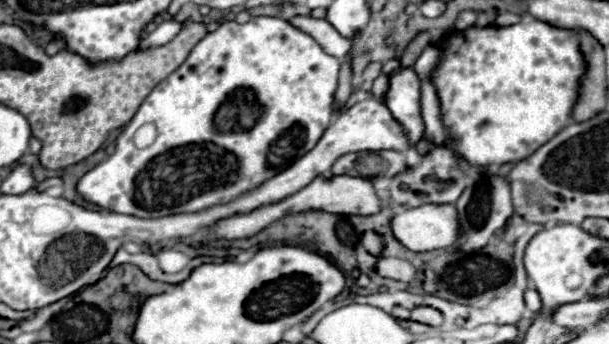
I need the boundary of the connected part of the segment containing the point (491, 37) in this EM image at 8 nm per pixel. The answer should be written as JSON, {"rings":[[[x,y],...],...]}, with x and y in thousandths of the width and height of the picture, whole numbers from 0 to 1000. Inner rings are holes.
{"rings":[[[892,58],[842,76],[773,76],[724,122],[724,174],[708,215],[724,302],[724,349],[734,378],[734,424],[780,483],[856,471],[898,419],[938,349],[938,314],[951,285],[951,244],[964,209],[947,93]]]}

